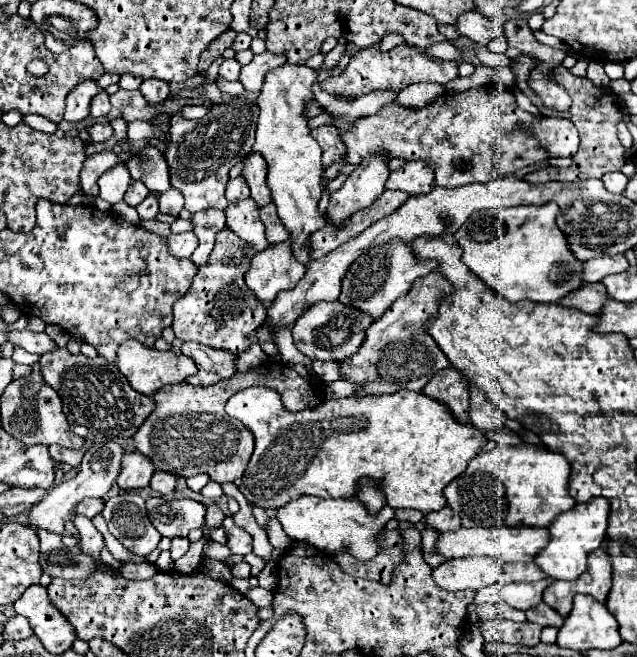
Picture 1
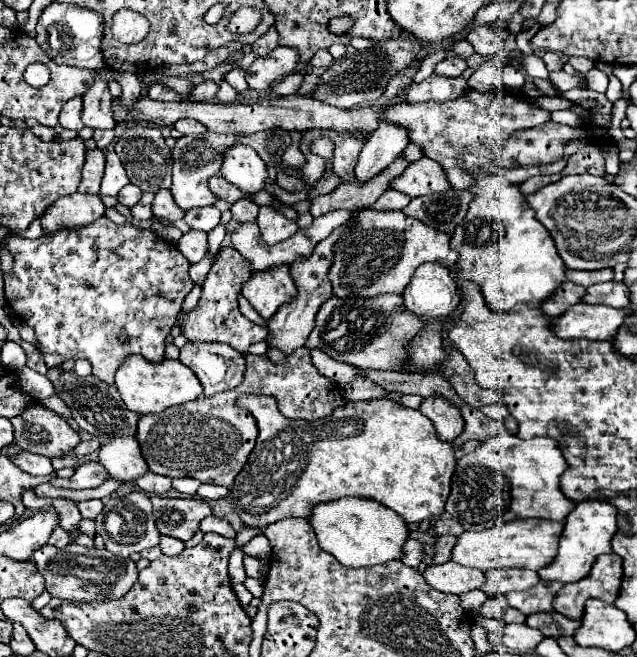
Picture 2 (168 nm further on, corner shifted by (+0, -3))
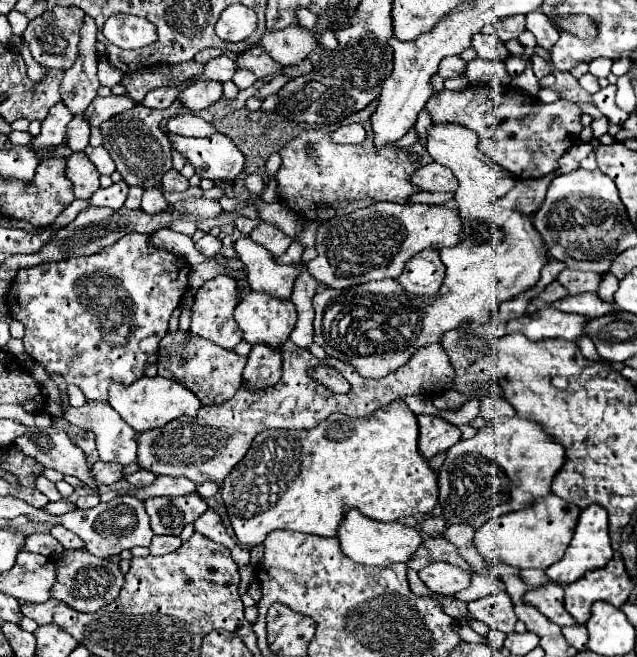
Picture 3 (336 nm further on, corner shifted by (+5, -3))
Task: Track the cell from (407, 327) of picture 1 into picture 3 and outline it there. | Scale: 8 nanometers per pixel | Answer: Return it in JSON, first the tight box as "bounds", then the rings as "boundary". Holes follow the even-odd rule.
{"bounds":[397,247,445,297],"boundary":[[[429,247],[427,251],[421,251],[411,261],[405,263],[405,269],[397,281],[407,293],[433,297],[437,295],[443,277],[445,277],[445,265],[439,259],[439,249]]]}

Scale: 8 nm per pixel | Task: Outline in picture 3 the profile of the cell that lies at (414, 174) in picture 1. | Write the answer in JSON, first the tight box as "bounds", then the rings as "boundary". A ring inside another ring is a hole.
{"bounds":[411,163,457,191],"boundary":[[[431,163],[421,167],[413,179],[411,179],[419,189],[423,191],[455,191],[457,189],[457,179],[453,177],[451,169]]]}

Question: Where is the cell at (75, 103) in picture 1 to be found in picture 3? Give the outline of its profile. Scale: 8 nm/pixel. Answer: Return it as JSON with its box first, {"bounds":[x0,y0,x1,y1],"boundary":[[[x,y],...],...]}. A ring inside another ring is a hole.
{"bounds":[29,103,73,151],"boundary":[[[63,103],[53,105],[49,109],[49,115],[45,117],[45,121],[41,123],[41,133],[31,139],[29,147],[39,151],[39,149],[61,145],[63,143],[63,135],[65,135],[65,127],[67,127],[67,123],[71,119],[73,119],[73,115],[63,107]]]}

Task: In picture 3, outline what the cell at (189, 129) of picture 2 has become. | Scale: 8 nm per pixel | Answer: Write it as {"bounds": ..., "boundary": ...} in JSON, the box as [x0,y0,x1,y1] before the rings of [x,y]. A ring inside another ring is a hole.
{"bounds":[167,111,215,137],"boundary":[[[181,111],[179,115],[171,117],[167,121],[167,129],[175,131],[179,135],[187,135],[187,137],[201,137],[201,135],[209,135],[211,131],[215,131],[215,127],[207,121],[203,121],[201,117],[197,117],[191,111]]]}

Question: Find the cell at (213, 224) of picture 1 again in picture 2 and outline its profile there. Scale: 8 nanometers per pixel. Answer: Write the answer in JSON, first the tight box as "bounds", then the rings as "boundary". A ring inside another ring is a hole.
{"bounds":[190,253,212,285],"boundary":[[[206,253],[200,263],[190,265],[190,277],[192,277],[192,281],[194,281],[196,285],[202,285],[202,281],[206,279],[210,267],[212,267],[212,253]]]}

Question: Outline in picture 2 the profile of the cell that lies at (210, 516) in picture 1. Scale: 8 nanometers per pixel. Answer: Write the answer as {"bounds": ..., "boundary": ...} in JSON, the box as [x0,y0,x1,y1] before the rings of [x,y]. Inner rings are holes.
{"bounds":[200,515,236,537],"boundary":[[[208,515],[202,523],[200,523],[200,529],[204,533],[218,533],[218,535],[224,535],[224,537],[236,537],[236,531],[230,527],[230,523],[222,517],[214,517],[214,515]]]}

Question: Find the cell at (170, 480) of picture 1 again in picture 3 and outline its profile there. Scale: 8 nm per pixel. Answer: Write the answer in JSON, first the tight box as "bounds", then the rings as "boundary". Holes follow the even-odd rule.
{"bounds":[125,469,155,487],"boundary":[[[139,469],[137,473],[127,475],[125,479],[127,479],[133,487],[147,487],[147,485],[151,485],[151,483],[155,481],[155,475],[153,475],[151,471],[147,471],[147,469]]]}

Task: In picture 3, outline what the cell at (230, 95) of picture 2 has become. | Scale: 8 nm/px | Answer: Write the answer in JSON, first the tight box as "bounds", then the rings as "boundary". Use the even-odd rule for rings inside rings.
{"bounds":[179,81,223,111],"boundary":[[[197,81],[179,93],[179,103],[189,111],[201,111],[217,103],[223,95],[221,83],[217,81]]]}

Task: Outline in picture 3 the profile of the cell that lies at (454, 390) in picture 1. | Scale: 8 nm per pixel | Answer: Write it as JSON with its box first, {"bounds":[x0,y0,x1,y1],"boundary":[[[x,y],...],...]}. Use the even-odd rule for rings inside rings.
{"bounds":[419,415,461,459],"boundary":[[[419,415],[419,453],[423,459],[431,459],[437,453],[445,453],[461,439],[461,431],[441,417]]]}

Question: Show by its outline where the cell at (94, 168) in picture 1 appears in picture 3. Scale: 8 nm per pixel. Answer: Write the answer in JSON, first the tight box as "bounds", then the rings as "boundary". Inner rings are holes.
{"bounds":[65,153,99,199],"boundary":[[[73,153],[65,159],[65,175],[73,183],[77,199],[89,199],[99,189],[99,171],[83,153]]]}

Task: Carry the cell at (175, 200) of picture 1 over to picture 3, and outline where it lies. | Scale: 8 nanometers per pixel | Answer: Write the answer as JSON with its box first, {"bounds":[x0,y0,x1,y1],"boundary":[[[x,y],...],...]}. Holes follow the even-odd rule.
{"bounds":[141,187,169,213],"boundary":[[[157,187],[145,189],[145,193],[141,197],[141,209],[143,211],[147,211],[147,213],[159,213],[159,211],[167,209],[167,205],[169,203],[165,201],[165,197],[161,195],[161,191]]]}

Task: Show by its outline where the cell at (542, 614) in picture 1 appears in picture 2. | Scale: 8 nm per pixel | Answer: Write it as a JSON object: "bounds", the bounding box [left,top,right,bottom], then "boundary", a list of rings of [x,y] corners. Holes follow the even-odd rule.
{"bounds":[526,611,578,639],"boundary":[[[544,611],[544,613],[534,613],[526,619],[526,625],[534,627],[534,629],[540,629],[546,637],[554,637],[554,639],[560,639],[560,637],[568,637],[572,635],[572,631],[576,631],[578,627],[578,621],[568,621],[564,615],[556,613],[556,611]]]}

